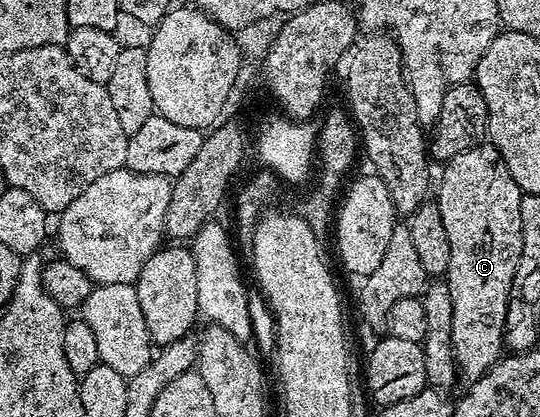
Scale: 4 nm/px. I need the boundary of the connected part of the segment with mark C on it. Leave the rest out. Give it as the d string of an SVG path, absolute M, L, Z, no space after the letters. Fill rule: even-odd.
M483 142L472 146L468 150L464 150L464 154L456 154L456 158L445 161L442 172L442 181L436 184L436 203L440 214L444 218L444 230L448 233L448 246L452 246L452 258L448 262L448 270L444 277L444 282L448 286L448 290L452 294L452 338L454 339L454 353L460 369L461 375L467 381L478 380L494 364L497 364L504 355L504 341L506 338L506 315L508 314L508 298L512 290L512 278L516 266L520 262L520 254L522 253L522 223L520 222L520 202L523 193L520 186L516 186L516 182L512 178L512 174L508 174L508 166L504 166L504 158L500 158L500 150L496 150L493 144Z

